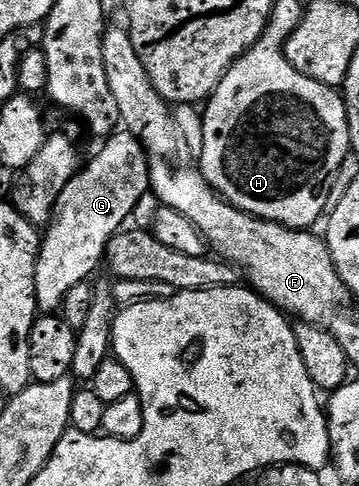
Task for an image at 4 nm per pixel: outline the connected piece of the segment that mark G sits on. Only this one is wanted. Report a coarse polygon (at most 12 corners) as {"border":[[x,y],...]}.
{"border":[[116,131],[42,233],[40,313],[92,279],[151,187],[147,153]]}

